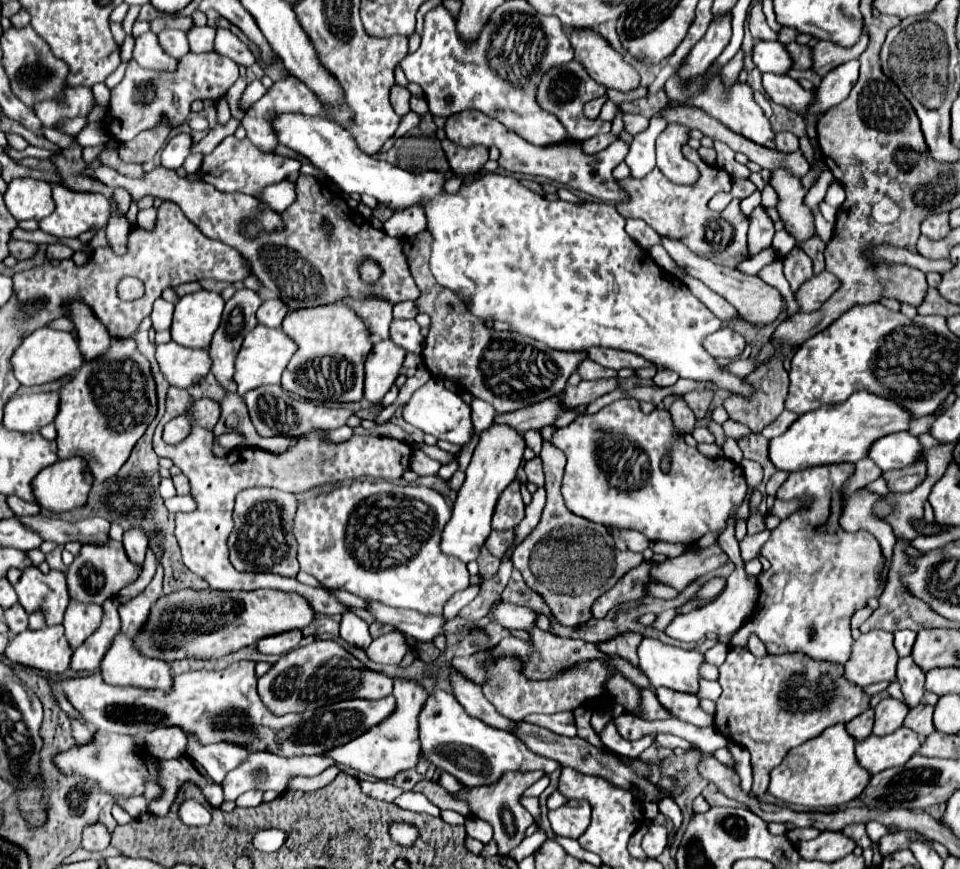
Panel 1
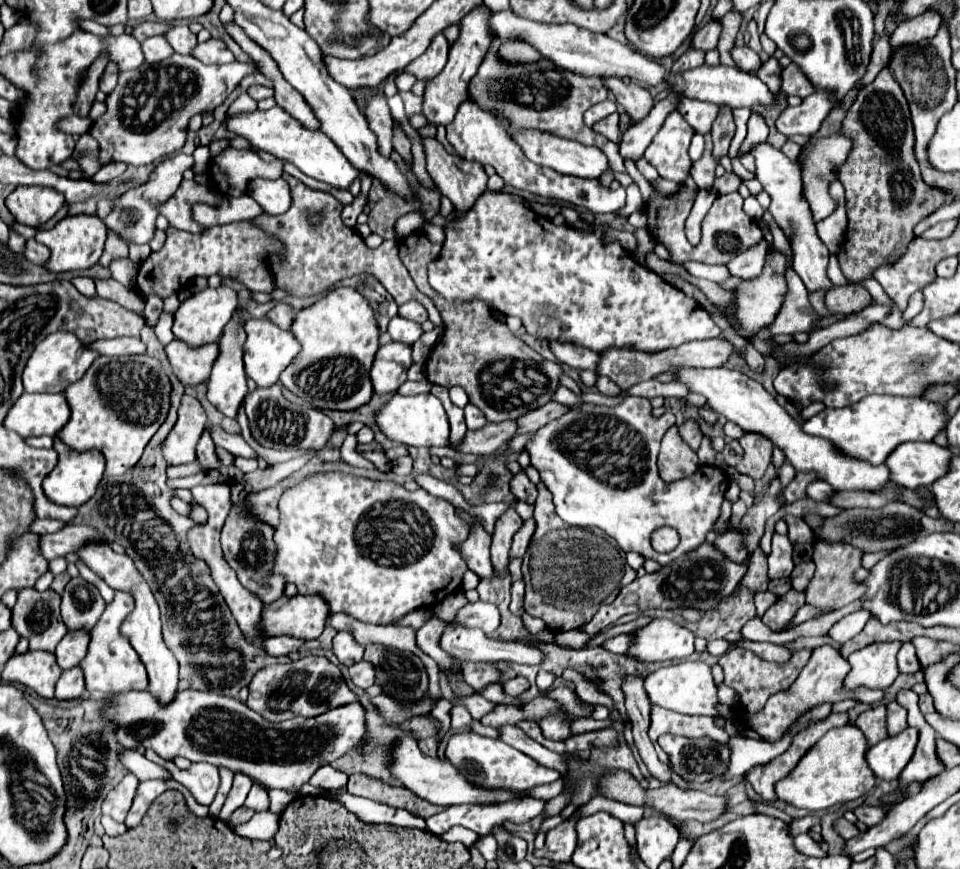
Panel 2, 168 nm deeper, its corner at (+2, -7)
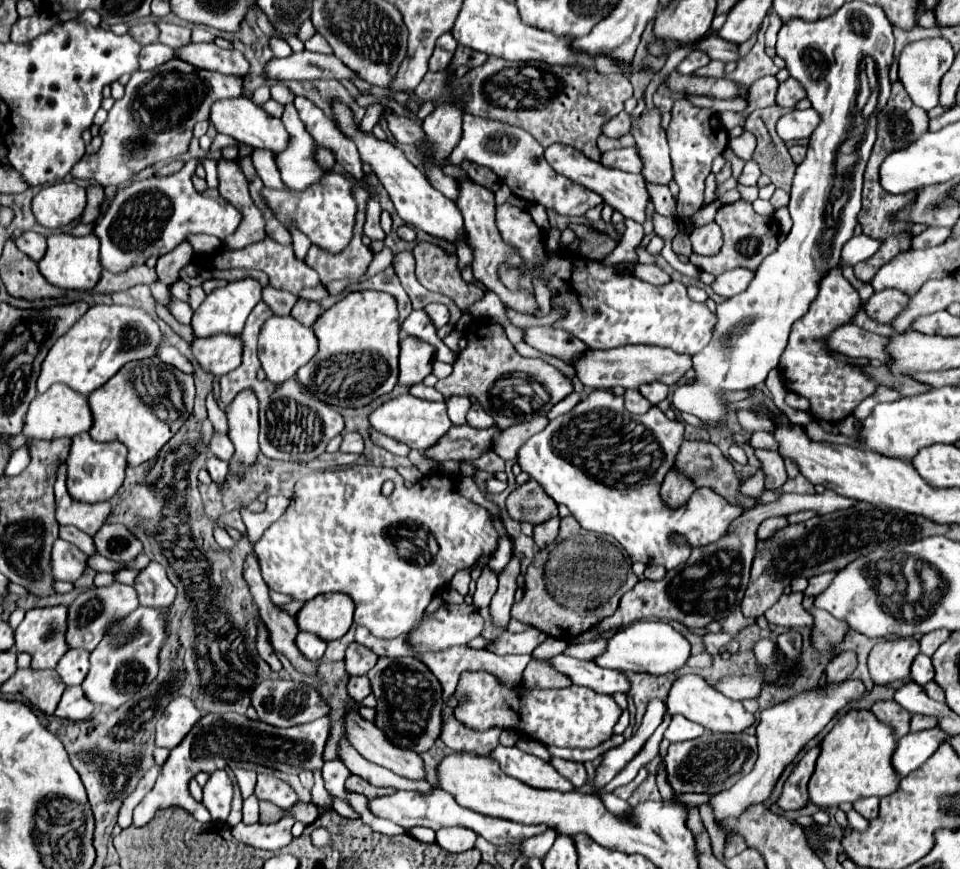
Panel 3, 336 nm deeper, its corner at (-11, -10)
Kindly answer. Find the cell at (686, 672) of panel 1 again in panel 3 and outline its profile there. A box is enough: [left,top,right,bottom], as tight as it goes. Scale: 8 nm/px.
[667,675,755,733]

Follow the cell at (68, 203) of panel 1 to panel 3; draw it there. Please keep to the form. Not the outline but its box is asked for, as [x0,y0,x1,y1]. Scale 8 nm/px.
[39,233,103,289]

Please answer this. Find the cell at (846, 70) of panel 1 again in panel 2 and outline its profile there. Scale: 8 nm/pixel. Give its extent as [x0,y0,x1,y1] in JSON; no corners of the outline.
[776,92,834,136]

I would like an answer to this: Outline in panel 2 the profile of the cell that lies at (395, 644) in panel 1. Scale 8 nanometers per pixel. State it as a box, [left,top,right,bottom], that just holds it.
[350,660,376,690]

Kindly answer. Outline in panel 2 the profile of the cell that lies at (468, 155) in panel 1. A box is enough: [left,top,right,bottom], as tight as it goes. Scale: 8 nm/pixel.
[422,138,488,220]

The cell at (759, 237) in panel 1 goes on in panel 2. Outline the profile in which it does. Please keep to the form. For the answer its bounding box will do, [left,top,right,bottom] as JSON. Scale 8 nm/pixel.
[726,240,768,280]

